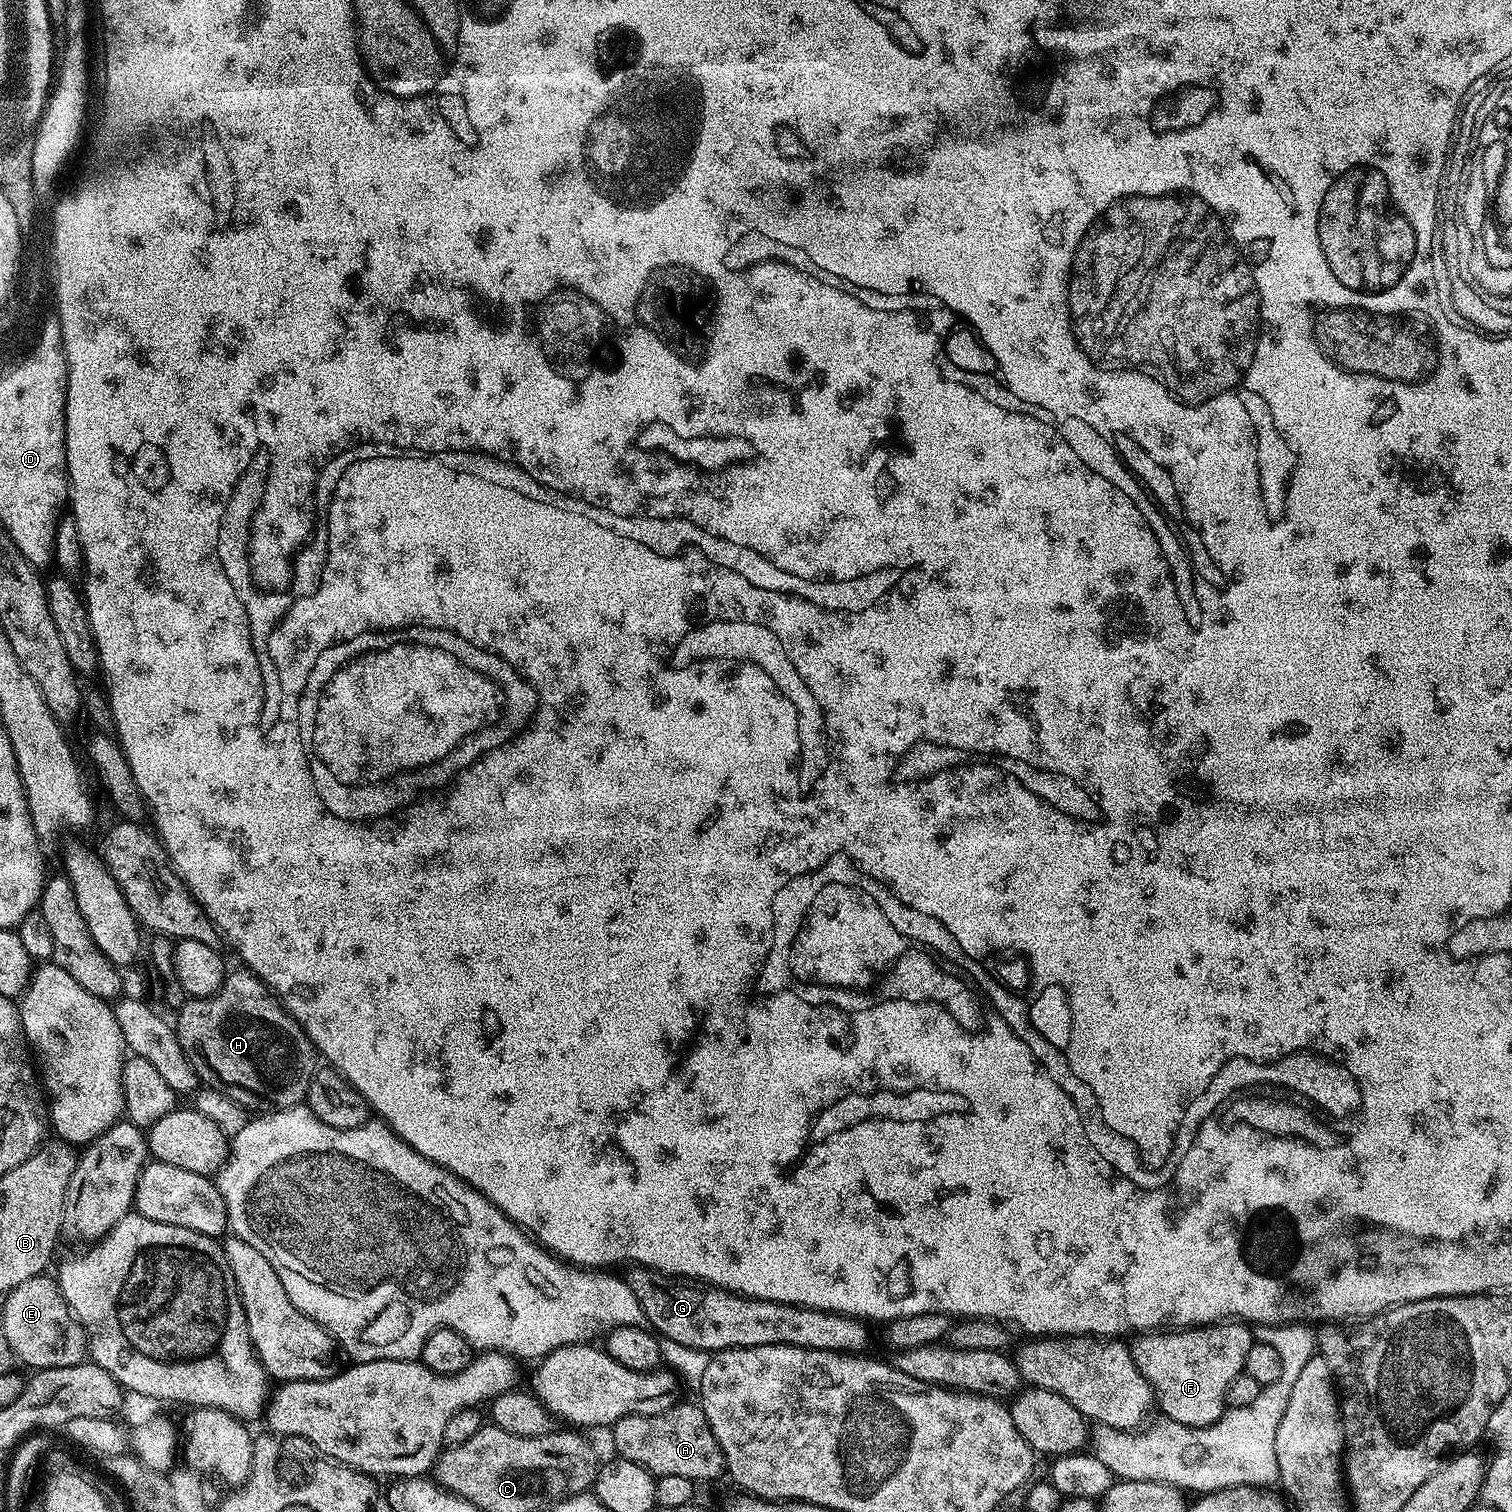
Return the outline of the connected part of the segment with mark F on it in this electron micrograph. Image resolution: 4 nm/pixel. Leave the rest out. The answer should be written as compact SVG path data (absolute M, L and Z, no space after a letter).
M1224 1322L1219 1326L1203 1328L1181 1328L1179 1330L1148 1330L1136 1341L1131 1341L1132 1357L1146 1382L1152 1388L1154 1404L1161 1408L1163 1415L1174 1422L1182 1422L1182 1426L1205 1428L1226 1411L1224 1399L1226 1386L1234 1382L1239 1372L1243 1372L1246 1353L1254 1343L1254 1332L1244 1322Z

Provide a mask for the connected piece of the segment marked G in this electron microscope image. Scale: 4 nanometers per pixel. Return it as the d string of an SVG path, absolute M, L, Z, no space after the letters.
M632 1266L627 1271L629 1272L623 1273L622 1278L628 1283L630 1290L634 1290L634 1298L638 1298L638 1306L642 1306L645 1321L665 1341L668 1339L672 1344L681 1344L684 1348L693 1348L696 1352L711 1354L721 1352L727 1348L789 1344L790 1346L802 1346L810 1350L860 1354L865 1351L864 1347L868 1344L869 1325L859 1316L843 1316L841 1312L814 1310L797 1304L783 1304L782 1302L770 1302L769 1300L759 1300L749 1296L739 1296L738 1293L725 1288L705 1284L703 1280L669 1276L666 1272L655 1272L653 1268Z

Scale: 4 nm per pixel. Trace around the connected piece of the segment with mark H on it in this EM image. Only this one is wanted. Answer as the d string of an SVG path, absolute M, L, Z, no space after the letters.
M229 971L213 996L188 998L180 1004L174 1019L178 1042L201 1081L210 1088L223 1085L243 1108L275 1110L304 1104L318 1067L316 1047L272 989L253 972L239 971Z

